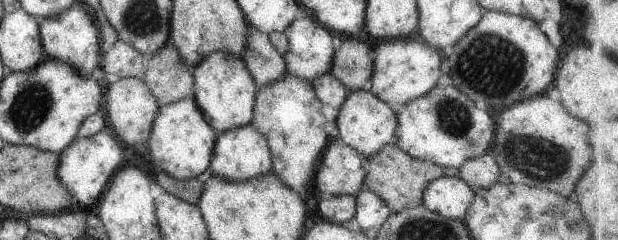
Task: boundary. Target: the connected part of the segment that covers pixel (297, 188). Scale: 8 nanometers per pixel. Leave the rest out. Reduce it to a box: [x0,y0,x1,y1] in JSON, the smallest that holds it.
[251,74,332,199]

